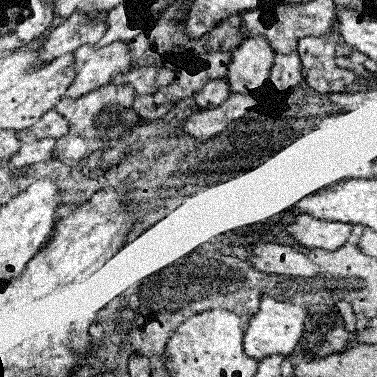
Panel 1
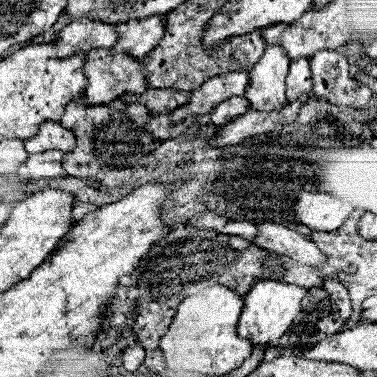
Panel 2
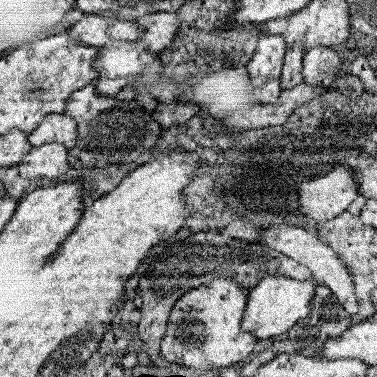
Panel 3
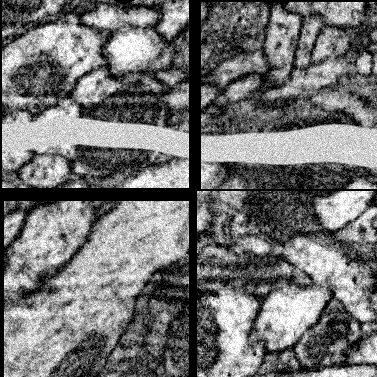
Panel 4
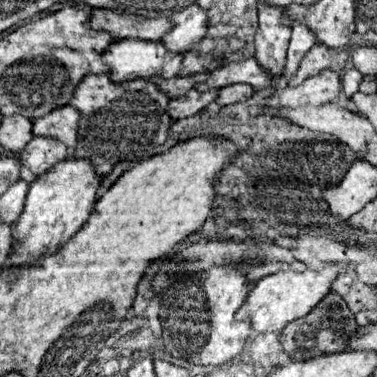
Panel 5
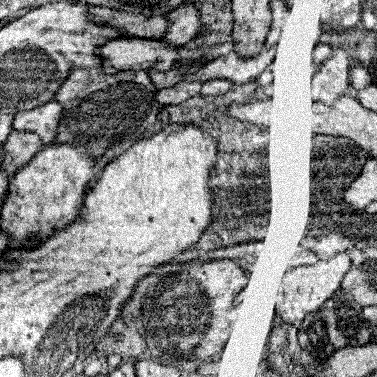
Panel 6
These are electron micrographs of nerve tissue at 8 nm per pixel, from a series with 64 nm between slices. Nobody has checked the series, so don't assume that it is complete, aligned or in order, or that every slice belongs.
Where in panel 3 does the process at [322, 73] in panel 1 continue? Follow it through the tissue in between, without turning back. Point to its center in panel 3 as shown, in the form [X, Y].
[321, 66]

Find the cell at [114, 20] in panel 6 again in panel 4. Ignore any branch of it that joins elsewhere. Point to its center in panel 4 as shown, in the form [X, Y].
[104, 18]

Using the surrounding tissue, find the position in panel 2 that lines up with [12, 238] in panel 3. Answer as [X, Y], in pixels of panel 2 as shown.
[14, 234]

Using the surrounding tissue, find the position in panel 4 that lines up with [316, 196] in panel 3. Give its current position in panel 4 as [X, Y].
[323, 209]

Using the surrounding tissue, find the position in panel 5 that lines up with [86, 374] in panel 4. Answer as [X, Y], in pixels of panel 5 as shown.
[85, 354]

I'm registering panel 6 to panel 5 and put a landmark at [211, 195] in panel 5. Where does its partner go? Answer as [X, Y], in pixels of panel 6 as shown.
[197, 199]

